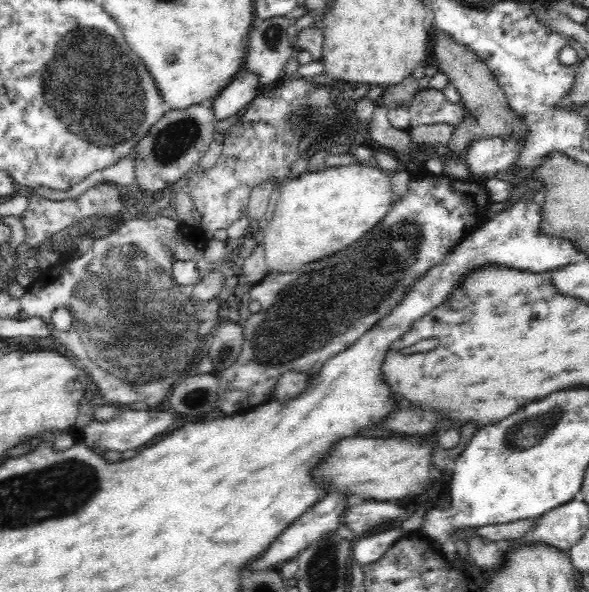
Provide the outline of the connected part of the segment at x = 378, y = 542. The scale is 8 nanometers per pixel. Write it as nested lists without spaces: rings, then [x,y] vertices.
[[[394,523],[394,527],[389,529],[366,537],[356,538],[352,544],[354,560],[358,560],[362,566],[378,561],[388,552],[388,549],[392,548],[392,545],[395,545],[395,541],[398,541],[400,536],[406,534],[400,524]]]

